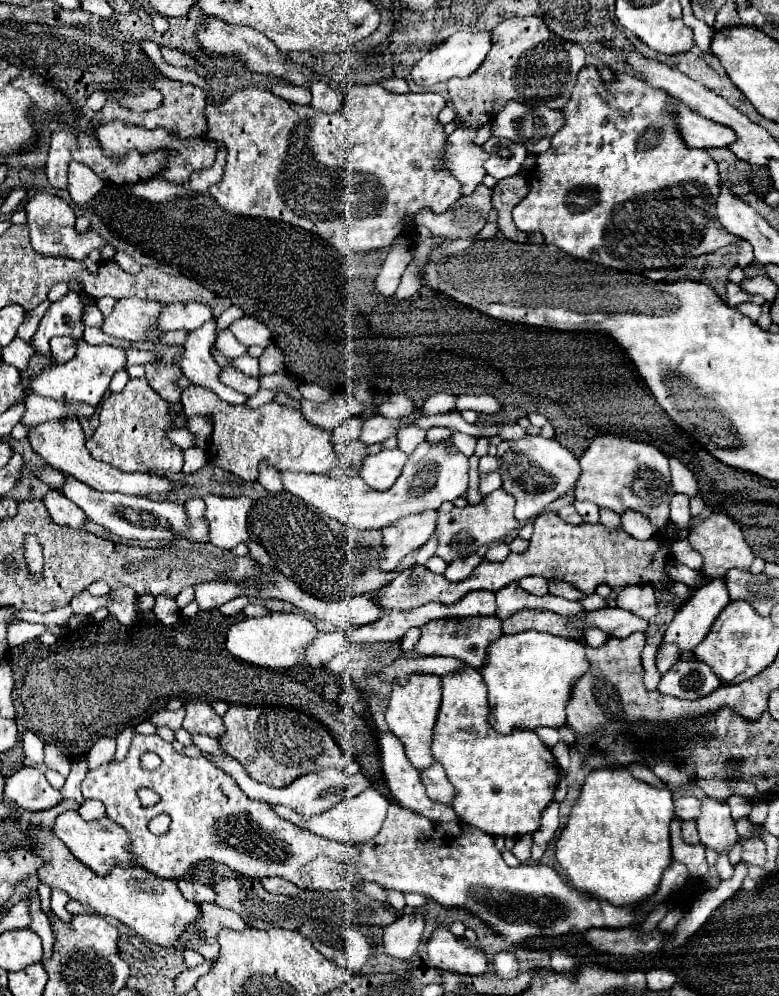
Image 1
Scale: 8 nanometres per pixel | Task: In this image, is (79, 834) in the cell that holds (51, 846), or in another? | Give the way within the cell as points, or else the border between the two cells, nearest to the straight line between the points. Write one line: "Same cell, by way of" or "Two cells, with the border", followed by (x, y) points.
Two cells, with the border (51, 829), (68, 847), (72, 856), (75, 856), (82, 864), (85, 864), (85, 867), (91, 868), (94, 871)

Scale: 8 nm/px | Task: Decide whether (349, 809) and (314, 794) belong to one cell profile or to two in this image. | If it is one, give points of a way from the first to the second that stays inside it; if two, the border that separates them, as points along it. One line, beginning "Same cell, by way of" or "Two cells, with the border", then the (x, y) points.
Two cells, with the border (274, 805), (281, 804), (287, 806), (305, 819), (308, 819), (322, 814), (322, 812), (333, 808), (336, 804), (347, 800), (349, 797)

